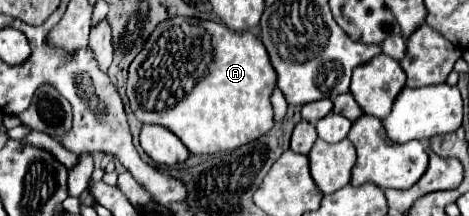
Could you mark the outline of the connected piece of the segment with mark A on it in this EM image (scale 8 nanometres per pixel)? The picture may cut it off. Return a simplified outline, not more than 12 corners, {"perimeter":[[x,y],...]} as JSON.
{"perimeter":[[159,23],[131,63],[141,123],[193,155],[273,127],[253,33]]}

